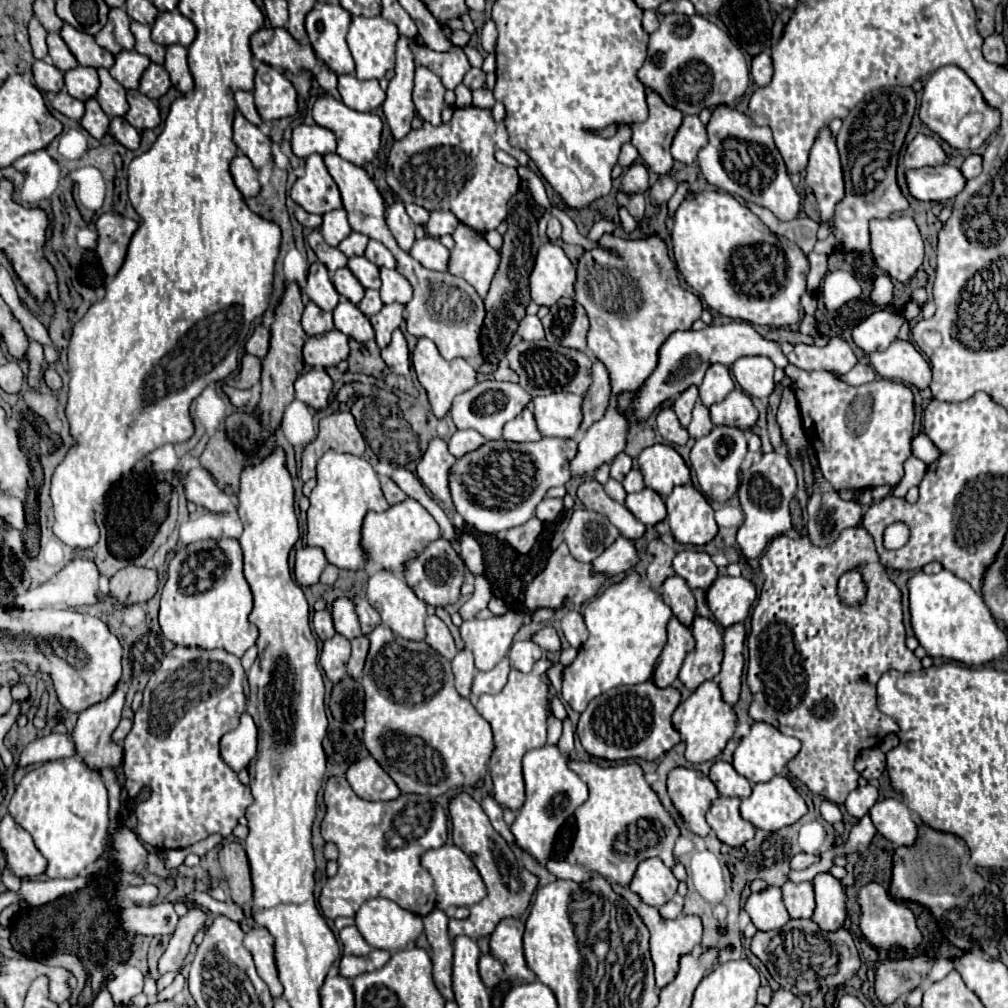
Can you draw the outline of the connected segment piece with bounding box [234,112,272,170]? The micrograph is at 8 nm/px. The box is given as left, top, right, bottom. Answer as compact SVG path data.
M240 112L234 118L234 144L250 158L256 170L266 166L272 158L272 140L258 126L250 124Z

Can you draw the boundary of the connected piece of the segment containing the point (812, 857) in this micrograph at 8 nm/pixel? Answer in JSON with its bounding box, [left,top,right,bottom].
[790,852,820,870]

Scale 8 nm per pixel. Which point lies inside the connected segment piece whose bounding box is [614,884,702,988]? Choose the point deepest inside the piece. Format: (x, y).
(669, 939)

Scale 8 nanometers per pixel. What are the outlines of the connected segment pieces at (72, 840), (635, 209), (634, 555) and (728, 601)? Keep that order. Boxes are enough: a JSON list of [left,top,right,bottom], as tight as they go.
[[8,758,108,878],[616,190,646,220],[592,536,640,576],[706,576,756,628]]

